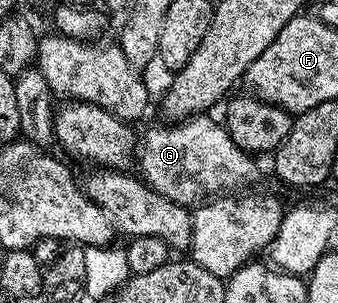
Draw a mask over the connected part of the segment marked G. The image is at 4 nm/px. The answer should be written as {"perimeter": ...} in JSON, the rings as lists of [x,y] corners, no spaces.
{"perimeter":[[[197,115],[175,123],[163,123],[148,129],[144,133],[144,142],[138,145],[139,176],[158,195],[170,199],[174,203],[185,207],[195,207],[205,200],[208,195],[228,195],[233,191],[244,191],[260,177],[260,169],[256,166],[257,158],[240,149],[230,139],[228,130],[212,115]]]}

